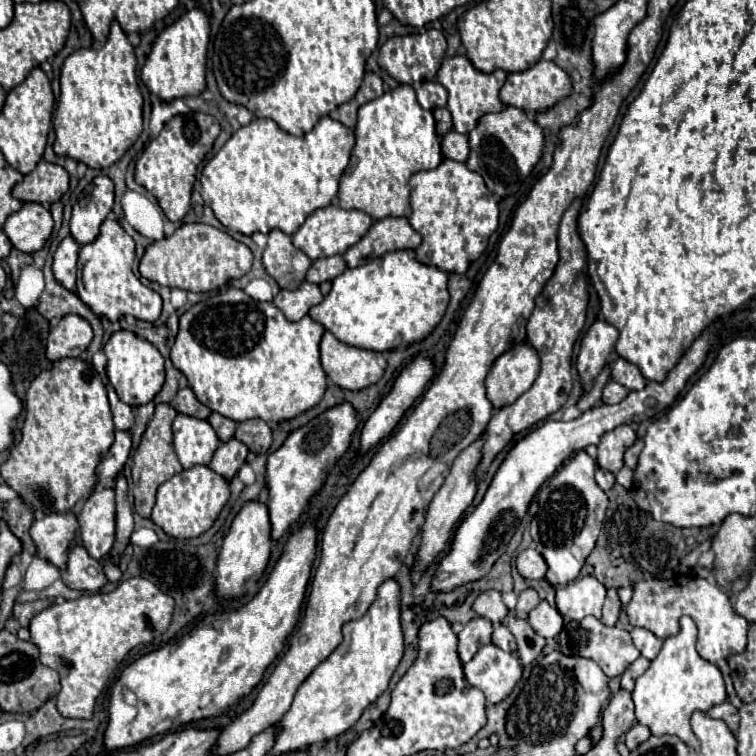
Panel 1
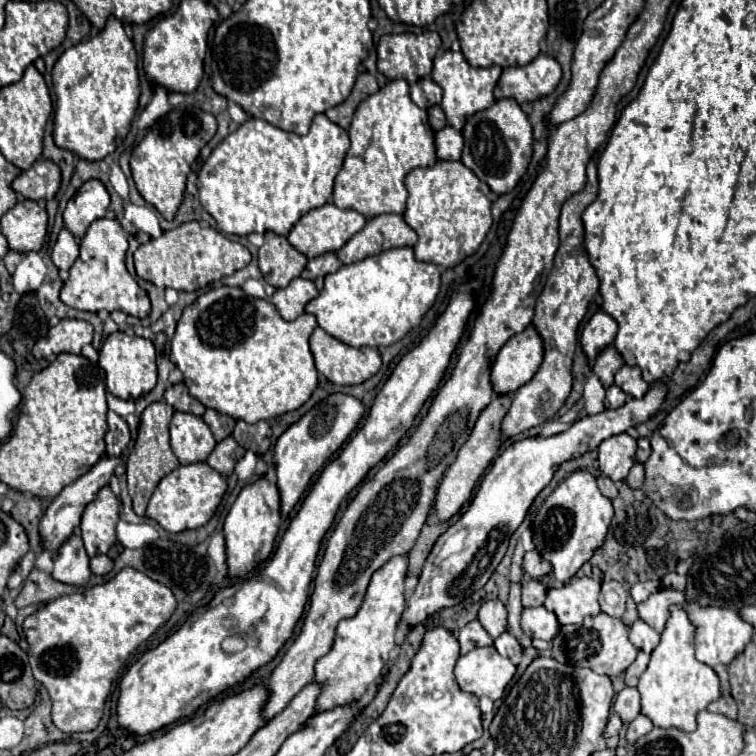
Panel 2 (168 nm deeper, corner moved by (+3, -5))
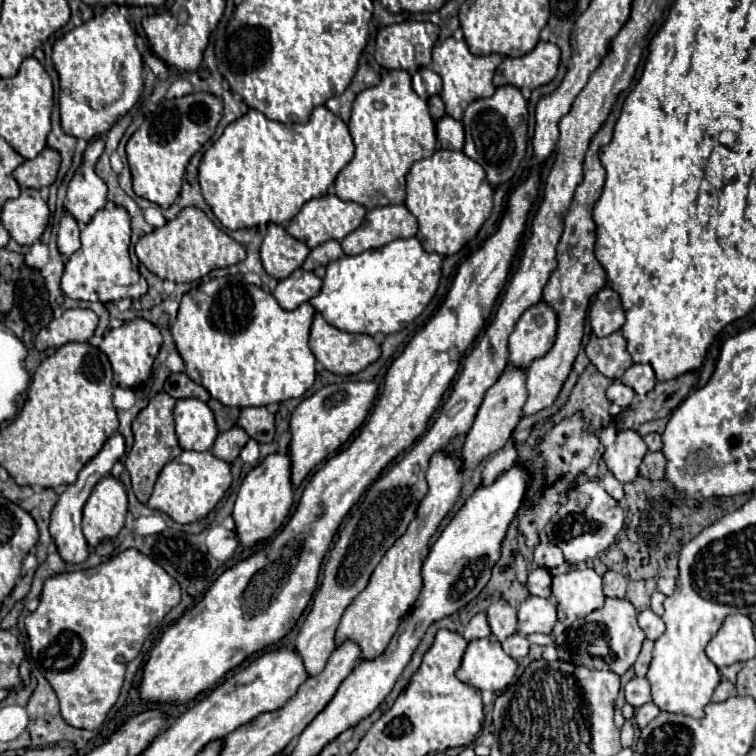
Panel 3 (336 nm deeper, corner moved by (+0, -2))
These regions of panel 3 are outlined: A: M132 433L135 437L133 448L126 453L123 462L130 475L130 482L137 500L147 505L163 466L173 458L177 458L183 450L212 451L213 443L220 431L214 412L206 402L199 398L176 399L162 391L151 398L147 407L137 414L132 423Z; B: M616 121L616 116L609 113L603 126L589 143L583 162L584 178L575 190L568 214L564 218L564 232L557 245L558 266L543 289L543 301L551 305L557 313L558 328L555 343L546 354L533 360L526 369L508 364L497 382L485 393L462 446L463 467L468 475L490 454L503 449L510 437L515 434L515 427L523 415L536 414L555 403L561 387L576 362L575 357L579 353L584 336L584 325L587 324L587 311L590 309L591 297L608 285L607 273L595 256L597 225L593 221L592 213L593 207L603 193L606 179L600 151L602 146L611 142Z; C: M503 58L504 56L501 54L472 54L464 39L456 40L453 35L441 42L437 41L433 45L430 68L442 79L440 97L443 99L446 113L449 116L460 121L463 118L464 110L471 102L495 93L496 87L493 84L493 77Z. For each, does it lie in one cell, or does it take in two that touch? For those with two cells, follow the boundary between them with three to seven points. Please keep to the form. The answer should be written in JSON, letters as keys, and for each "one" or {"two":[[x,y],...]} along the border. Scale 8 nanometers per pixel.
{"A":{"two":[[176,399],[173,407],[174,432],[178,444],[183,449]]},"B":{"two":[[526,369],[525,387],[527,397],[522,406],[522,415]]},"C":"one"}

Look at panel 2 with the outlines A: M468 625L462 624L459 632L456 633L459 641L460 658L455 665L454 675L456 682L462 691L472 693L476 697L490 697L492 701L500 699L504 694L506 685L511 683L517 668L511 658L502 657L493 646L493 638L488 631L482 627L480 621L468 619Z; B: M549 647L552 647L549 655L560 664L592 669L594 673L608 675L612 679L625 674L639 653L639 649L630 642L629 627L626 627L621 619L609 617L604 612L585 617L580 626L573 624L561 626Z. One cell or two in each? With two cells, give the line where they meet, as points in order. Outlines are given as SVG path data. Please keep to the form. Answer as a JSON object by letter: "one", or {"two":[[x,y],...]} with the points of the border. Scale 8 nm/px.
{"A":{"two":[[492,646],[476,646],[461,655]]},"B":"one"}

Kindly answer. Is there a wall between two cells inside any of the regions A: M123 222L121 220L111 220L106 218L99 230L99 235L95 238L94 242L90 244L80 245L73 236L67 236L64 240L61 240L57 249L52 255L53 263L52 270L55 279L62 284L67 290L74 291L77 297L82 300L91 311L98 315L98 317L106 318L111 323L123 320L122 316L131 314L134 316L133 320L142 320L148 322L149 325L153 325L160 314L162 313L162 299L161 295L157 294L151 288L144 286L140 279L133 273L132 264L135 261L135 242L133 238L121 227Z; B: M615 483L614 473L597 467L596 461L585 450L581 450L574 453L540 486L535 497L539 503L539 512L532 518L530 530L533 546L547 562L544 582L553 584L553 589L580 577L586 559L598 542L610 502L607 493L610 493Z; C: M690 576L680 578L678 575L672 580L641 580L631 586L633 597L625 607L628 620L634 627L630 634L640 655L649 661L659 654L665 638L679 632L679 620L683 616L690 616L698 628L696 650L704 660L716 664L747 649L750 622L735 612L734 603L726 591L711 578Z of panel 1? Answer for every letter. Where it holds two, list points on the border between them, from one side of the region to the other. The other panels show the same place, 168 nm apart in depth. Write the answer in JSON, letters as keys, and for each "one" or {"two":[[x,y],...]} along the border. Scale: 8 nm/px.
{"A":{"two":[[80,245],[77,254],[76,265],[78,274],[75,278],[74,291]]},"B":{"two":[[596,466],[593,472],[594,480],[606,493]]},"C":{"two":[[634,627],[646,627],[663,640]]}}

